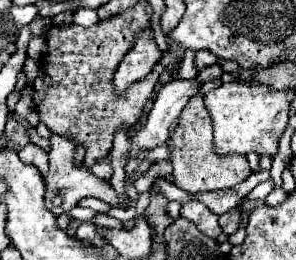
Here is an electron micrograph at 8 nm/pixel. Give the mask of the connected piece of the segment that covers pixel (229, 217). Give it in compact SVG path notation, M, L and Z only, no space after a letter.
M239 206L227 210L225 214L219 216L219 224L221 224L221 228L223 228L225 234L235 234L237 232L237 228L239 228L239 216L241 216Z

